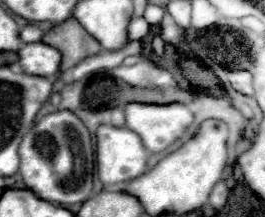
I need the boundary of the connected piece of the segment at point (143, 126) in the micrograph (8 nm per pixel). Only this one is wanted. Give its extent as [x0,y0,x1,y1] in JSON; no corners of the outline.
[125,103,193,153]

